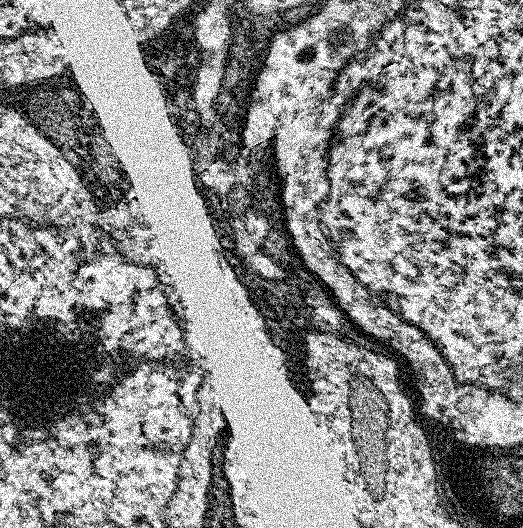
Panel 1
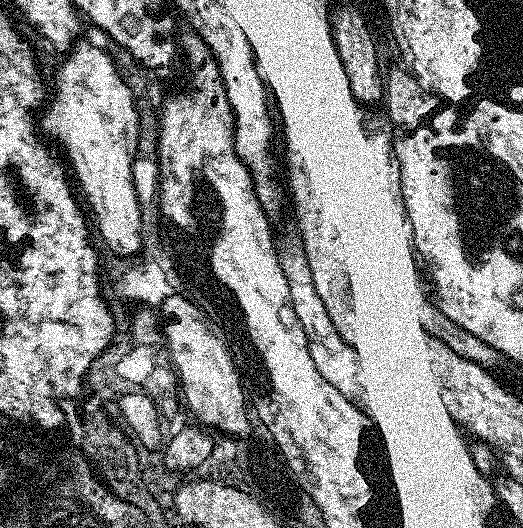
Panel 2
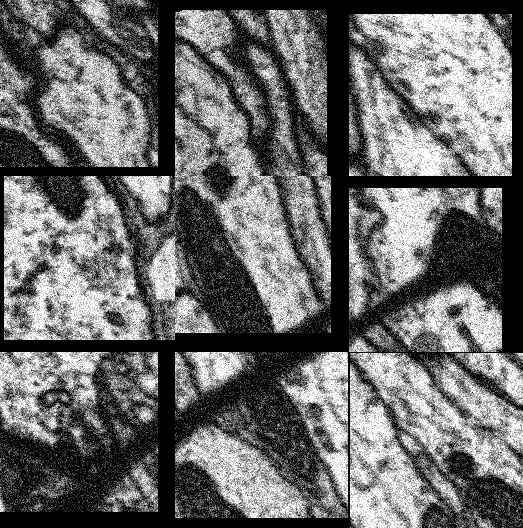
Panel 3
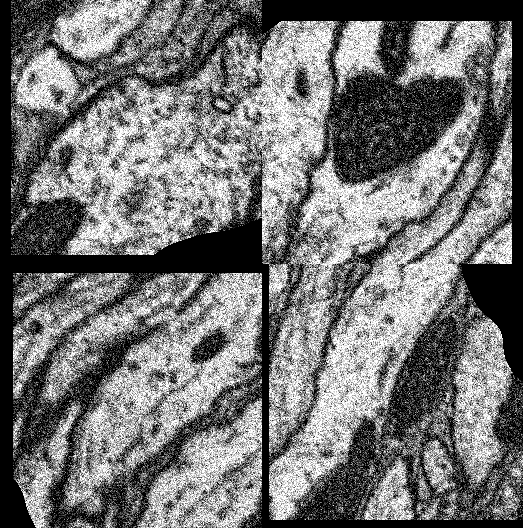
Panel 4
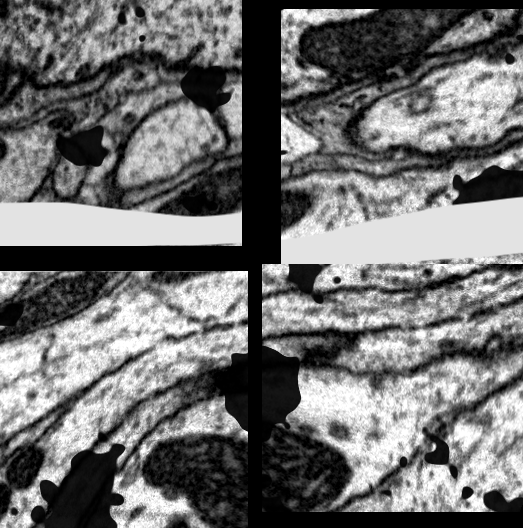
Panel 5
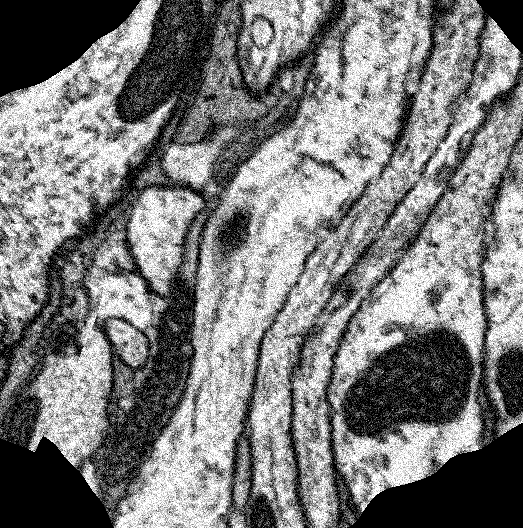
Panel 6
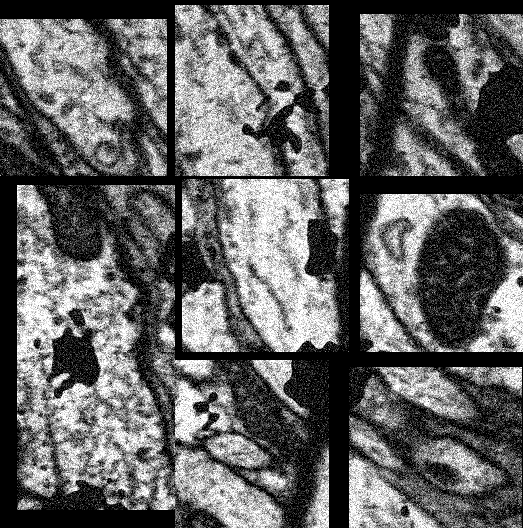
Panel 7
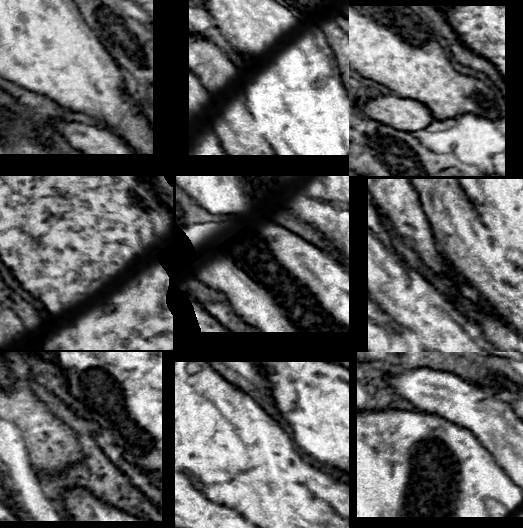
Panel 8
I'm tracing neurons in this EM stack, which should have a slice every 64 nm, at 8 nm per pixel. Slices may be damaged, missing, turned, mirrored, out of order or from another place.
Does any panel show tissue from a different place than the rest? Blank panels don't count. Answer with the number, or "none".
1

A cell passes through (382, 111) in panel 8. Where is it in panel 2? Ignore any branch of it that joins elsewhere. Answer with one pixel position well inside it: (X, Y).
(190, 449)

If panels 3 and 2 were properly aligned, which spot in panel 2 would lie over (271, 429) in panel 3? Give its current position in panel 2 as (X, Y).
(262, 476)

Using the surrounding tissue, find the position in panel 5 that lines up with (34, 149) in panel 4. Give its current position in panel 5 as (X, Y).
(314, 110)

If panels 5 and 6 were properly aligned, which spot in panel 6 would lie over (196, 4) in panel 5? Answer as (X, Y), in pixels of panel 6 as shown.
(61, 179)

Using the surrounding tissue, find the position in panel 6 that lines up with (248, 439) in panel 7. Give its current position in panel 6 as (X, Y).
(149, 345)

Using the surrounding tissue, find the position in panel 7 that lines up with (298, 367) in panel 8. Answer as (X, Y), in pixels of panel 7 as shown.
(82, 117)

